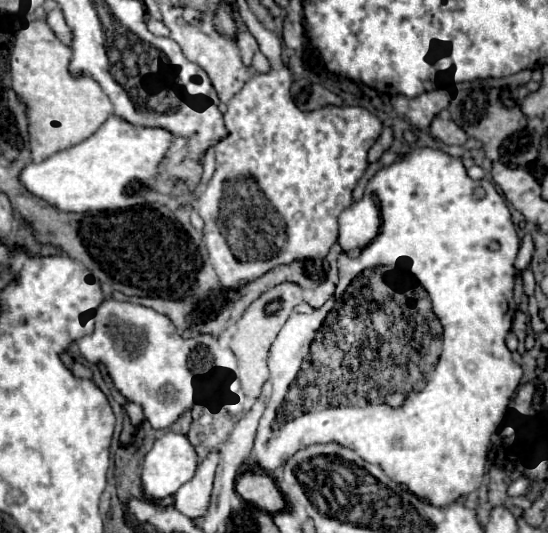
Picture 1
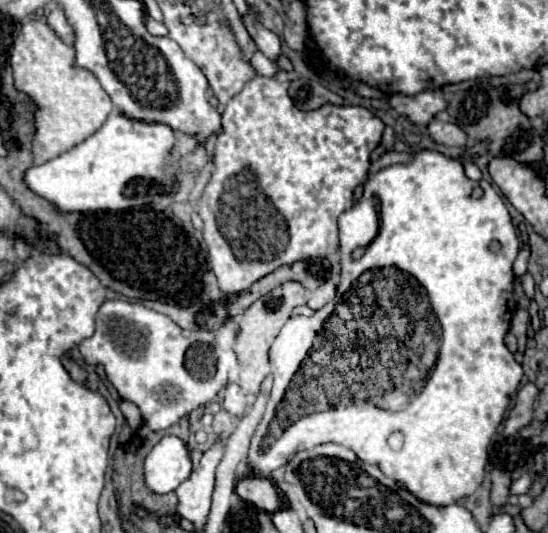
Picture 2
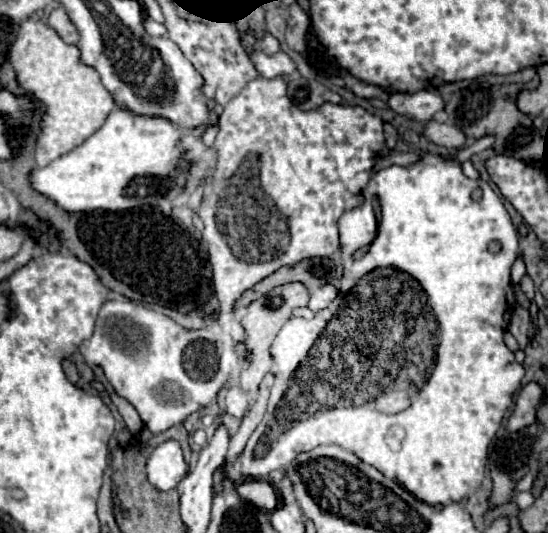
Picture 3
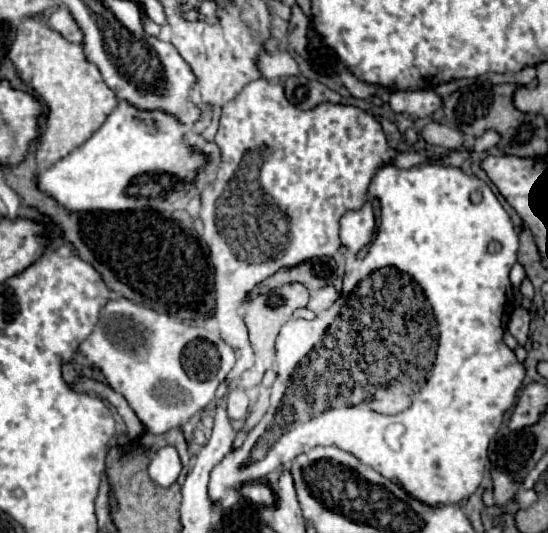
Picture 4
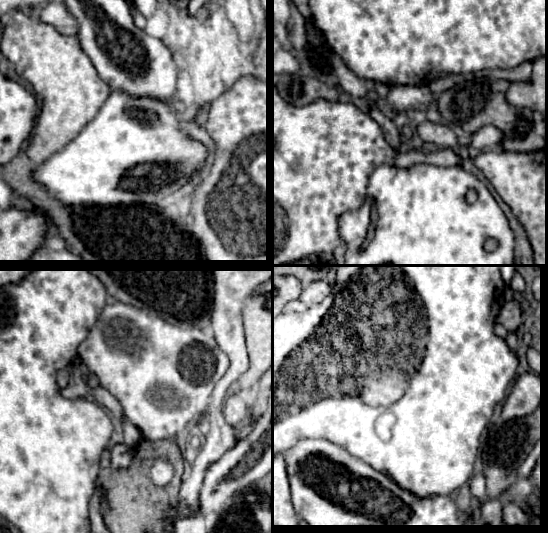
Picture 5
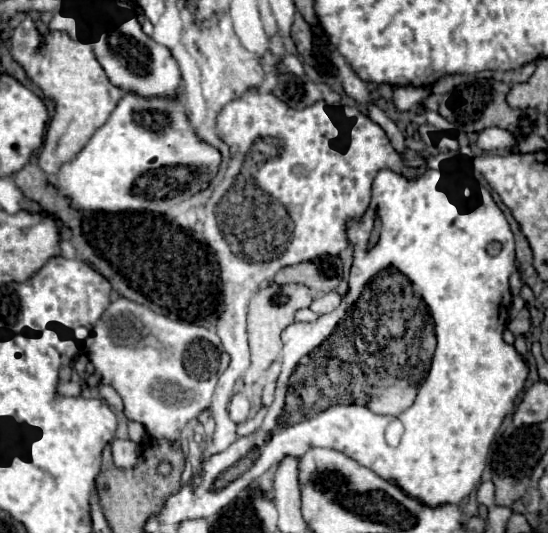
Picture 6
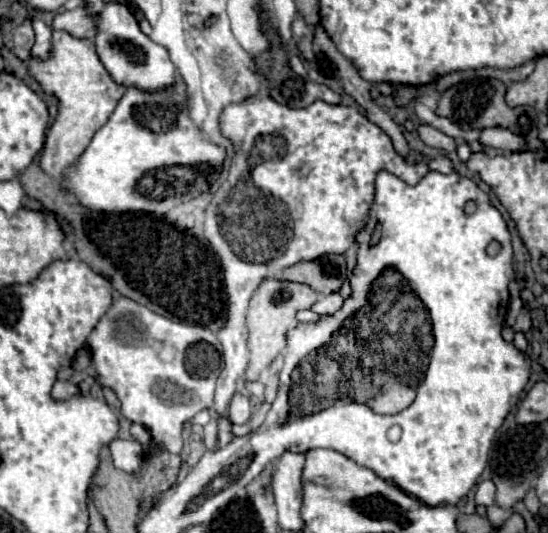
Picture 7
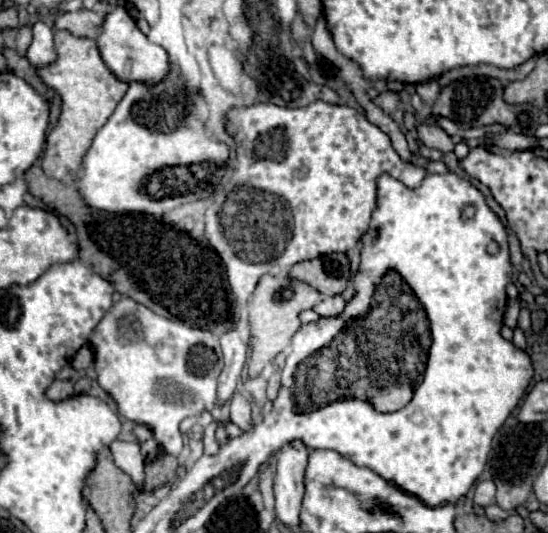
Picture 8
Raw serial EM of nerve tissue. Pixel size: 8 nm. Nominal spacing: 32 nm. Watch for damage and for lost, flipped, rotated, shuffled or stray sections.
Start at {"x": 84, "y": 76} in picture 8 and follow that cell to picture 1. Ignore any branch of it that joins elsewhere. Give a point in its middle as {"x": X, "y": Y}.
{"x": 61, "y": 111}

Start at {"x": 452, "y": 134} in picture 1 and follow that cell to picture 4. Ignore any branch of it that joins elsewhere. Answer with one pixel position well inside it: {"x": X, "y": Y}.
{"x": 437, "y": 134}

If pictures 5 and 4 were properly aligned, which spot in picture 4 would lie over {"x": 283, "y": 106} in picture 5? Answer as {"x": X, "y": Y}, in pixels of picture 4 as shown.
{"x": 286, "y": 109}

